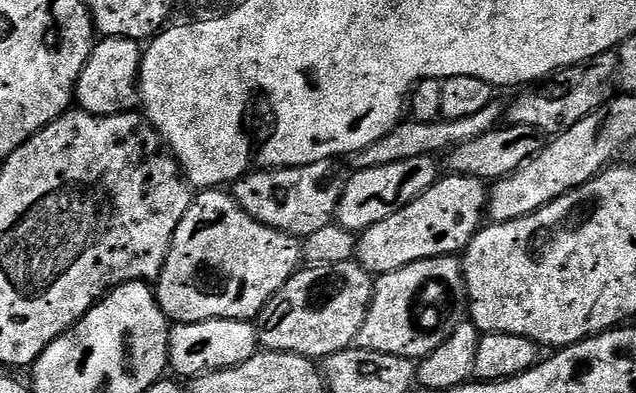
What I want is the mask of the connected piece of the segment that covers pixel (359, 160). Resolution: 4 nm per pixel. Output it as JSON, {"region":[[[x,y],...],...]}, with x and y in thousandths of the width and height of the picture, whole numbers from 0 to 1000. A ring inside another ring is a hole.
{"region":[[[774,265],[745,295],[730,295],[726,305],[684,305],[665,310],[662,305],[634,305],[619,321],[608,344],[601,344],[590,364],[579,374],[563,379],[549,394],[547,410],[557,433],[577,433],[591,427],[597,417],[619,417],[629,407],[679,397],[686,382],[711,377],[725,361],[755,346],[761,336],[778,328],[791,298],[791,272]]]}

